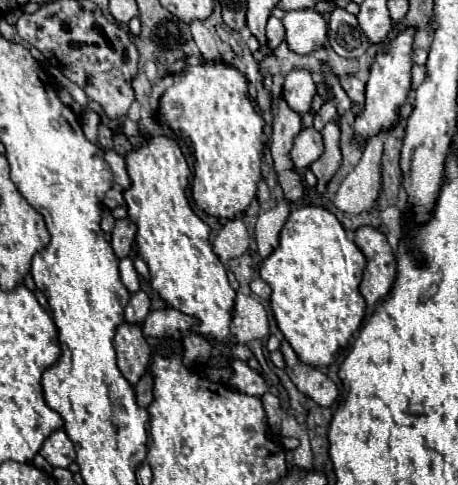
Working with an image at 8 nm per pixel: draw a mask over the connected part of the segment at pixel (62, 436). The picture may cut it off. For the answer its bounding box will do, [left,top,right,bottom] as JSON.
[40,429,76,467]

